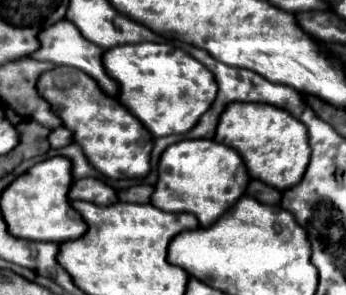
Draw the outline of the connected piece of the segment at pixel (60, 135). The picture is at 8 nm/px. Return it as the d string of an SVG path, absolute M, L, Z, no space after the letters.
M65 126L55 128L55 130L49 134L49 144L51 144L51 148L65 148L65 146L69 146L71 142L73 142L73 134L71 134Z

